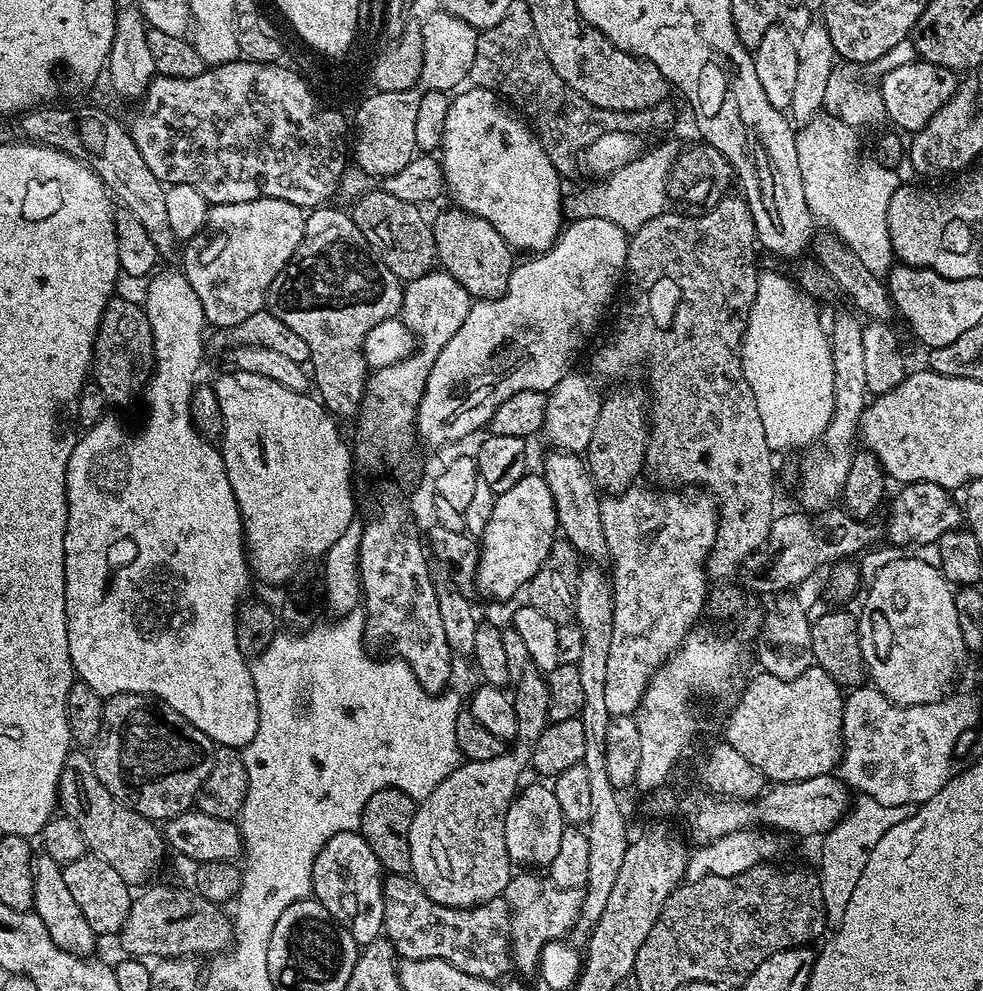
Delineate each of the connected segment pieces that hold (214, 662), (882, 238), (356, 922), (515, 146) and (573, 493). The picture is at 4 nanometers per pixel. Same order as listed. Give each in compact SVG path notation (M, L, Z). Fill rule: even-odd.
M168 268L165 272L157 271L149 279L148 296L143 305L144 313L150 318L154 334L154 358L152 375L148 378L146 400L148 396L148 421L137 436L120 436L120 424L111 418L99 420L93 428L87 429L77 439L66 466L64 485L68 517L64 535L64 569L66 570L66 630L70 642L72 671L83 683L89 684L99 696L105 698L118 694L138 694L151 696L173 708L186 722L198 726L202 734L212 739L213 744L221 748L243 749L254 738L258 730L258 698L252 681L252 670L249 661L238 650L236 637L236 609L245 599L244 591L248 588L250 569L244 547L244 524L240 521L238 502L234 490L230 490L230 478L224 469L224 458L215 443L203 440L196 434L192 424L188 403L190 394L197 379L196 371L200 368L200 359L204 356L204 328L206 321L202 302L194 294L194 286L184 277L183 271Z
M825 114L817 115L808 125L799 129L796 138L798 170L802 170L802 190L806 190L806 202L813 217L819 223L821 220L829 233L840 238L867 269L884 278L894 267L894 253L888 229L890 198L894 198L896 191L902 187L902 180L896 177L897 173L891 168L867 168L864 164L856 164L856 136L857 133L838 118Z
M359 831L334 834L318 858L314 858L312 896L323 906L332 919L345 928L358 946L374 942L383 933L383 886L386 873L380 867L374 850Z
M475 86L469 89L461 96L456 94L451 97L445 132L438 149L438 161L444 172L447 195L452 195L451 203L460 211L486 218L486 222L490 222L490 226L502 234L509 248L521 248L528 252L524 254L543 254L562 234L563 220L566 220L560 200L561 173L556 171L554 162L550 162L546 150L542 150L536 133L519 115L509 111L495 92Z
M559 450L549 451L549 456L544 460L544 469L542 475L546 486L550 486L550 498L554 498L556 507L556 523L563 539L567 540L581 557L589 556L589 561L600 562L596 560L605 559L608 556L608 543L606 534L602 530L602 518L600 517L600 501L596 483L592 481L592 475L588 472L588 465L577 453L562 452Z

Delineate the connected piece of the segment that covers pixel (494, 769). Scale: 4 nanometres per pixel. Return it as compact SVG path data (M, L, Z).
M525 670L519 679L515 681L516 694L511 697L514 708L514 715L518 719L517 734L514 740L511 741L510 747L504 751L500 757L490 758L482 766L465 766L456 767L453 772L443 782L433 790L425 800L419 801L416 805L416 813L414 814L414 822L410 822L410 862L412 863L411 877L418 882L418 886L436 903L441 903L442 906L468 908L477 907L479 904L490 902L496 897L503 897L505 890L508 889L508 882L514 875L514 863L510 859L506 850L506 814L507 808L515 799L518 789L521 787L520 775L524 772L524 767L527 769L532 763L532 751L538 742L538 738L542 738L542 730L548 727L550 721L548 719L548 707L550 706L550 694L548 693L548 681L539 671Z

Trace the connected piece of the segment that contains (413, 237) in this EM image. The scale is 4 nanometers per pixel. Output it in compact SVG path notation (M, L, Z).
M382 188L366 192L353 204L355 206L351 208L350 215L365 238L369 252L401 283L417 280L435 269L438 261L432 225L428 218L424 218L419 205L394 198Z

